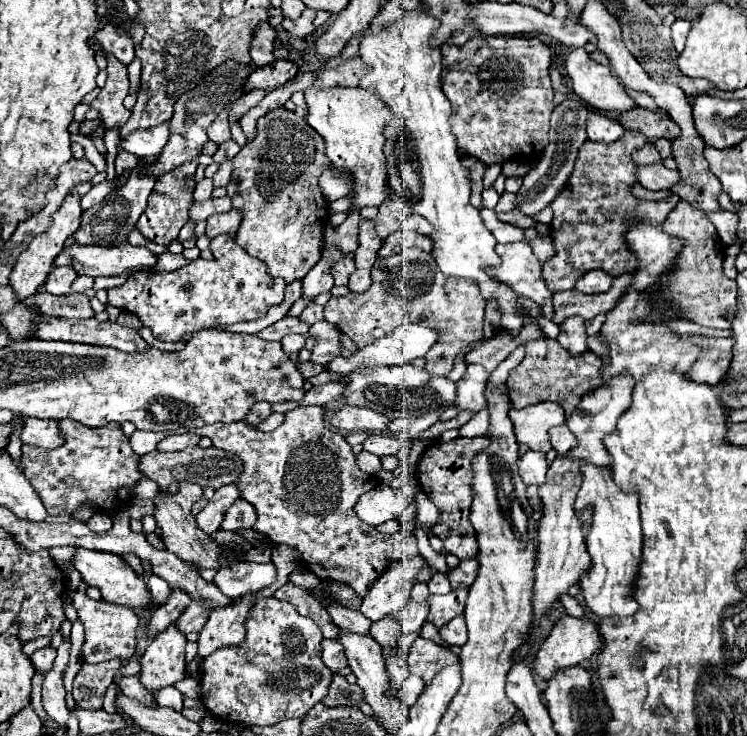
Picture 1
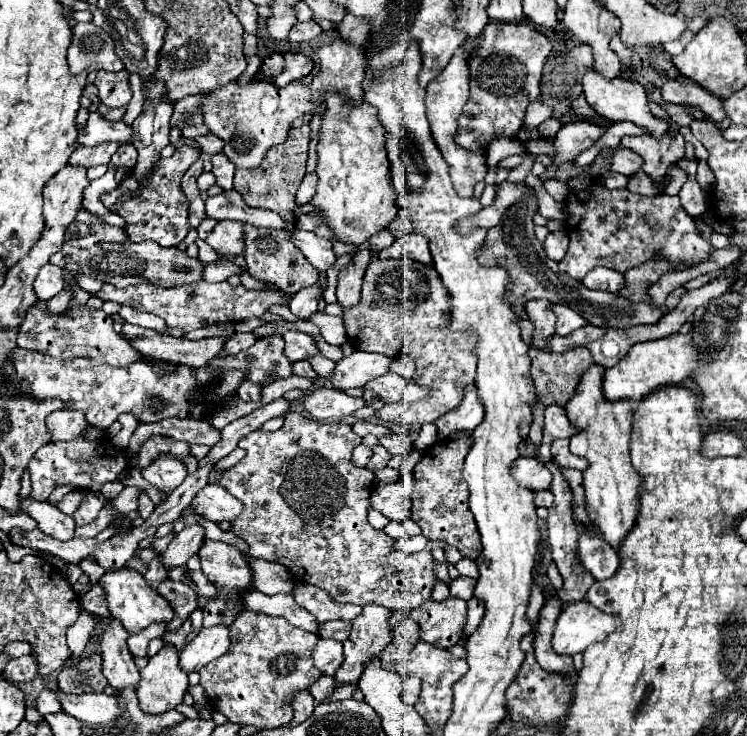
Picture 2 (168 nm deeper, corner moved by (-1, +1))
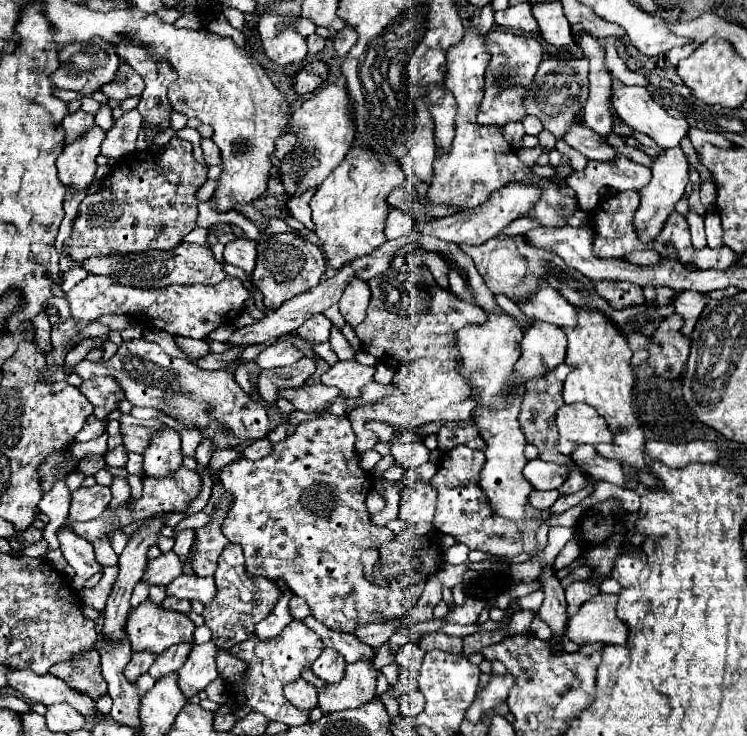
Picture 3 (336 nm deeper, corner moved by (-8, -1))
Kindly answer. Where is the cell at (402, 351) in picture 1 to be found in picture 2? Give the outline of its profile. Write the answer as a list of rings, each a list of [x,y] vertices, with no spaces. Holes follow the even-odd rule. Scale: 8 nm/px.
[[[354,351],[348,357],[342,357],[332,375],[330,381],[336,389],[352,389],[352,387],[364,387],[370,379],[380,377],[388,371],[392,357],[378,355],[378,353],[366,353],[366,351]]]

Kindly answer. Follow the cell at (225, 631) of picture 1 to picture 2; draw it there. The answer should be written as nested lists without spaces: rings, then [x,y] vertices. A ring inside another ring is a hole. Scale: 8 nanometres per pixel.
[[[216,625],[210,629],[200,629],[198,637],[192,639],[180,653],[180,667],[186,673],[200,671],[206,663],[222,657],[230,645],[228,627]]]

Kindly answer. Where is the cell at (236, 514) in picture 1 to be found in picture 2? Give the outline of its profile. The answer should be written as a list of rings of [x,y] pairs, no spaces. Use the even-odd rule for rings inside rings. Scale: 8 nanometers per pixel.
[[[208,483],[204,491],[198,491],[198,495],[188,505],[198,515],[210,519],[210,521],[232,521],[242,513],[242,503],[228,495],[226,489],[222,489],[218,483]]]

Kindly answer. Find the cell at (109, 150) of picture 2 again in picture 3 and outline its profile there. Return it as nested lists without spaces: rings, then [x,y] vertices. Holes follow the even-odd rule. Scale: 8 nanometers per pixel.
[[[137,109],[123,113],[121,119],[115,121],[115,125],[111,127],[111,131],[107,133],[103,145],[101,145],[101,155],[109,157],[109,159],[121,159],[127,157],[135,151],[135,141],[137,141],[137,133],[141,129],[141,115],[137,113]]]

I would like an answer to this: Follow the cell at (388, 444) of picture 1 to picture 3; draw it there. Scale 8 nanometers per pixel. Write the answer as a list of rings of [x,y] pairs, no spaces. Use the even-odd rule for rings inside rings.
[[[395,443],[391,445],[391,455],[395,457],[395,463],[401,465],[403,469],[419,467],[429,459],[429,449],[421,443]]]

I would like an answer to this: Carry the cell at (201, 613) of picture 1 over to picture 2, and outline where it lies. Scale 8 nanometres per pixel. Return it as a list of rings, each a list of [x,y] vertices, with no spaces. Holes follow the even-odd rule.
[[[190,619],[188,621],[184,621],[184,625],[180,627],[180,629],[176,629],[176,631],[166,631],[164,633],[164,645],[172,645],[172,647],[176,647],[178,651],[186,645],[186,635],[192,631],[192,625],[190,625]]]

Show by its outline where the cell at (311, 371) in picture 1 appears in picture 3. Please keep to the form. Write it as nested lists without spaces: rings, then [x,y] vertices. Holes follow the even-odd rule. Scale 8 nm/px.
[[[303,357],[289,367],[277,367],[277,369],[261,371],[261,375],[259,375],[259,395],[267,403],[275,403],[277,393],[281,389],[301,387],[313,373],[315,373],[315,361],[309,359],[309,357]]]

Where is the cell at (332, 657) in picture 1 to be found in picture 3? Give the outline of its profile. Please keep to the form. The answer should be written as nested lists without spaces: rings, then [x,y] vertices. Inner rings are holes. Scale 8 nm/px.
[[[323,649],[323,653],[317,657],[317,661],[311,665],[313,673],[323,679],[325,683],[337,683],[343,677],[345,671],[345,659],[341,657],[341,653],[333,651],[333,649]]]

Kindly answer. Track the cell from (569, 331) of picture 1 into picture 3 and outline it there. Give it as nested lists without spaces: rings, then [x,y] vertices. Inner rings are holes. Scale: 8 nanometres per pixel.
[[[539,289],[531,301],[519,305],[535,321],[549,321],[559,327],[577,327],[577,309],[569,305],[555,289]]]

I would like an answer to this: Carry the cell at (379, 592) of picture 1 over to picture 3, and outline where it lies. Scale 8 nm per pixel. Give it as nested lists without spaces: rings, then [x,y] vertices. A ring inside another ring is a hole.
[[[373,657],[349,663],[345,675],[339,683],[327,685],[319,693],[319,707],[323,713],[333,713],[341,709],[357,709],[375,697],[377,669]]]

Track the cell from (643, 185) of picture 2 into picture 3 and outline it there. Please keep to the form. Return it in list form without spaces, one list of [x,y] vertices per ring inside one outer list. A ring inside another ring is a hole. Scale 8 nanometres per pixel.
[[[625,155],[609,165],[601,165],[601,161],[589,161],[583,173],[573,173],[565,181],[575,193],[577,203],[583,211],[591,211],[595,207],[595,195],[603,187],[613,187],[617,191],[641,191],[652,174],[649,167],[633,163]]]

